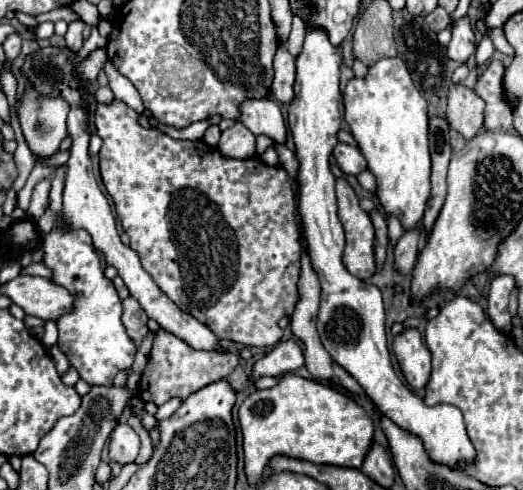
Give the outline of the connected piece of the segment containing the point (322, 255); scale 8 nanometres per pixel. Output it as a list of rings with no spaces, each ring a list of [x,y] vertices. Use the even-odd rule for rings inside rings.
[[[308,29],[306,41],[300,57],[296,59],[296,83],[294,99],[288,107],[288,127],[294,139],[294,153],[300,163],[298,179],[298,213],[302,219],[312,269],[320,279],[320,313],[318,313],[318,333],[322,345],[332,355],[332,359],[344,367],[366,391],[366,395],[376,403],[376,407],[392,423],[404,431],[422,439],[428,457],[434,463],[458,469],[460,463],[476,463],[476,451],[466,435],[462,413],[454,405],[432,405],[428,407],[424,399],[412,393],[396,375],[390,363],[390,353],[384,335],[384,307],[382,295],[376,285],[368,285],[358,277],[350,275],[342,263],[344,251],[344,229],[336,215],[336,177],[330,171],[328,159],[338,143],[338,129],[342,122],[339,111],[342,93],[339,86],[340,63],[342,57],[338,47],[334,47],[324,31]]]

